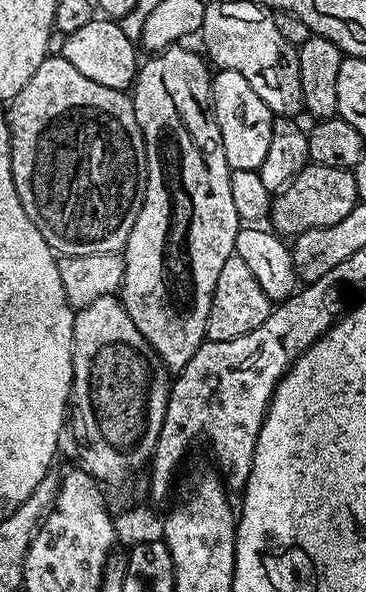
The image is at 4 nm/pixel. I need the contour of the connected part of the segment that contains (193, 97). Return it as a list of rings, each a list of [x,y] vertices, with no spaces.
[[[173,44],[153,53],[149,57],[152,59],[137,69],[130,90],[138,128],[144,137],[148,179],[138,220],[134,220],[134,228],[122,251],[124,280],[118,294],[134,322],[134,328],[142,332],[142,336],[172,372],[183,370],[190,356],[194,356],[194,352],[198,352],[198,348],[206,340],[204,329],[214,284],[218,284],[218,272],[222,272],[222,264],[230,260],[235,248],[235,237],[242,227],[230,194],[231,176],[226,156],[216,158],[216,166],[212,166],[212,170],[204,170],[204,162],[200,162],[196,146],[188,142],[188,134],[184,134],[184,126],[180,126],[180,118],[176,118],[176,110],[212,111],[210,66],[197,54],[187,50],[184,44]]]

